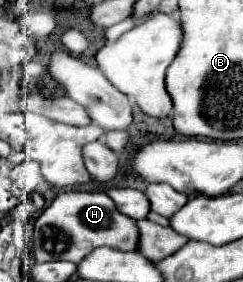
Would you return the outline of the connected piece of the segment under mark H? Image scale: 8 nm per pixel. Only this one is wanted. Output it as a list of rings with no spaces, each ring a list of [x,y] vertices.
[[[60,192],[54,202],[36,218],[32,230],[32,256],[36,262],[68,260],[78,264],[98,246],[138,250],[136,220],[130,220],[118,212],[116,204],[104,192]]]

